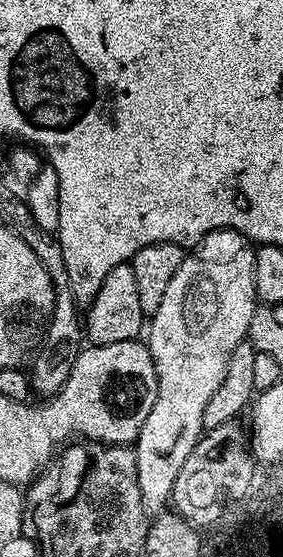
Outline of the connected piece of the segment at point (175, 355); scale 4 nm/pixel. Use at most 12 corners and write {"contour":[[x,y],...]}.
{"contour":[[232,228],[184,255],[150,313],[157,402],[133,445],[168,507],[257,307]]}

